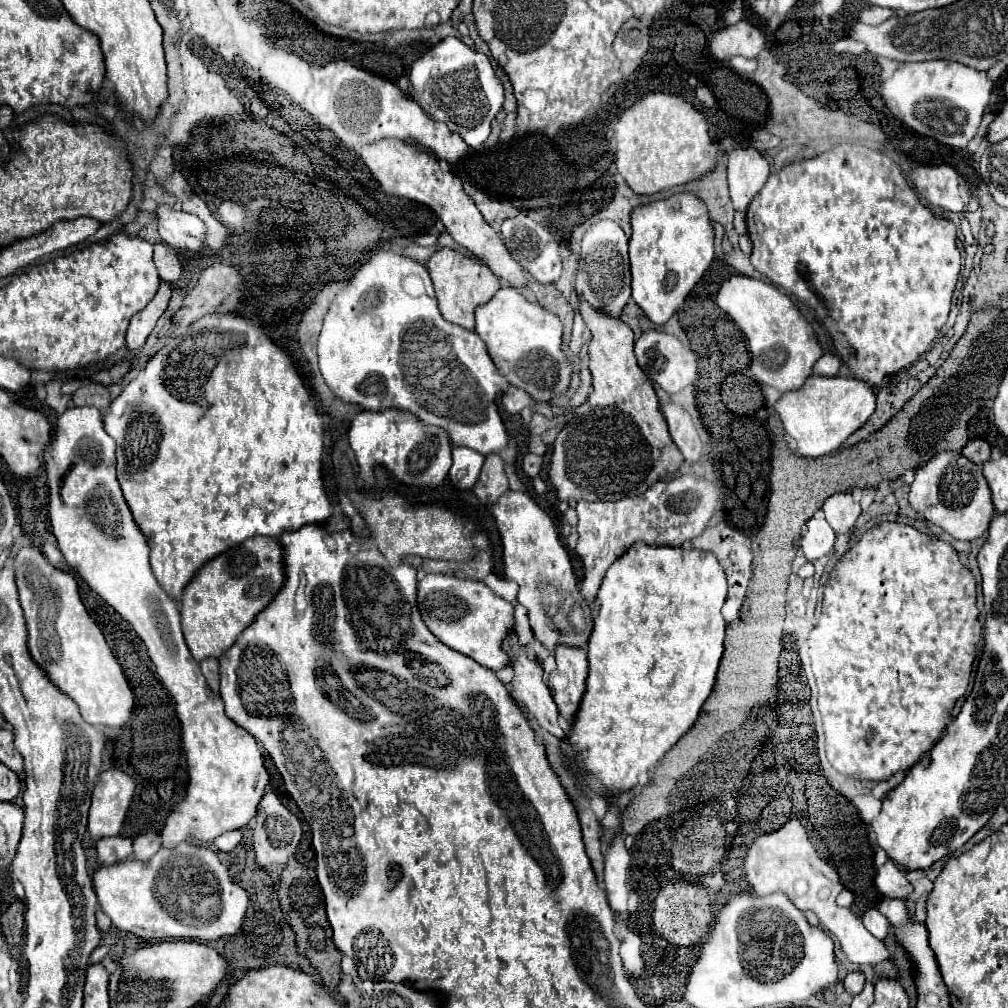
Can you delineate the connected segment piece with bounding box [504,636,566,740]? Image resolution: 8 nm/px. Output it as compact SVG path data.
M510 636L510 638L506 640L506 644L504 644L504 650L512 656L512 668L514 668L514 682L510 684L510 694L512 694L512 698L514 698L520 706L524 706L530 716L536 718L536 722L538 722L540 728L548 730L552 736L556 736L556 738L562 740L562 736L566 736L566 732L564 732L562 726L560 726L560 716L558 716L558 708L556 708L556 704L554 704L554 700L552 700L552 694L550 694L548 686L544 684L544 678L542 678L542 676L544 676L544 670L542 670L540 662L530 660L530 658L526 656L526 648L520 644L518 636Z

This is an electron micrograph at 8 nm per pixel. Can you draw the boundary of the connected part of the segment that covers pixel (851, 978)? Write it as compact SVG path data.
M860 972L848 974L846 980L844 980L844 988L846 988L846 992L850 992L850 994L854 994L854 996L860 994L862 988L864 988L864 976L862 976Z

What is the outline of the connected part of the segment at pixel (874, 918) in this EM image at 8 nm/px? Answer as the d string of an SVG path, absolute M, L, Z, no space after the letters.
M868 908L862 916L862 922L864 922L866 930L878 940L884 940L890 932L890 922L886 922L886 918L878 912L878 908Z

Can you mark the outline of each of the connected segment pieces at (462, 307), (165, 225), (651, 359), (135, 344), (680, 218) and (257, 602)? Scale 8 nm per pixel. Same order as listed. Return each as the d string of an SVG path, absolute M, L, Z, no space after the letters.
M452 248L436 250L428 262L428 272L434 282L442 316L466 330L474 328L474 308L486 304L500 290L500 280L490 272L490 268L486 268L486 264L472 260Z
M158 204L158 234L180 252L198 252L204 248L204 224L194 214L174 210L168 204Z
M646 330L642 332L642 336L636 340L636 358L638 358L638 366L644 370L644 374L654 380L666 394L676 394L682 388L694 384L694 380L698 378L698 360L696 354L688 348L682 346L682 342L676 336L658 332L658 330Z
M162 282L160 290L152 298L152 302L130 320L128 334L126 334L126 348L128 350L138 350L144 346L144 342L150 336L150 332L154 330L158 318L166 312L168 302L170 302L170 294L172 294L172 284Z
M678 194L670 200L658 200L632 212L630 264L632 264L632 298L642 312L658 326L666 324L686 302L692 288L700 282L714 256L714 228L708 220L706 206L694 194Z
M254 536L214 556L194 574L180 600L182 632L194 660L202 662L210 656L220 658L234 644L238 634L282 588L282 566L280 542L270 536Z

